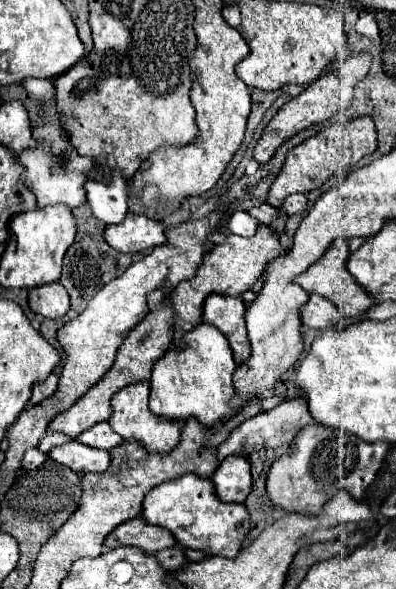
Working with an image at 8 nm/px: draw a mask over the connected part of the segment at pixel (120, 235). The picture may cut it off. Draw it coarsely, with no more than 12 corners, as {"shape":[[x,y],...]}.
{"shape":[[138,213],[108,225],[104,237],[120,253],[166,243],[164,223]]}

